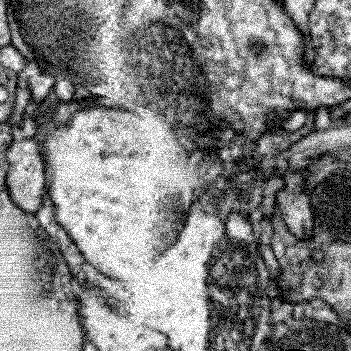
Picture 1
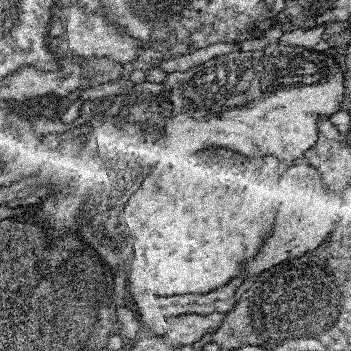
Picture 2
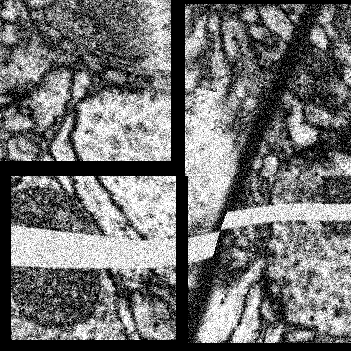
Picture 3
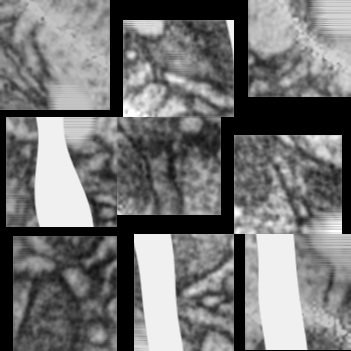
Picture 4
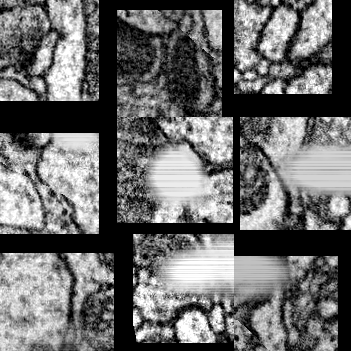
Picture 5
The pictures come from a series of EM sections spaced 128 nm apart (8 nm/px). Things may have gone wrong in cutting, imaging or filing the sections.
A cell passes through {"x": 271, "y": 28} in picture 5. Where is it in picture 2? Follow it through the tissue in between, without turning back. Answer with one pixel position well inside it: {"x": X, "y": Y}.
{"x": 178, "y": 331}

